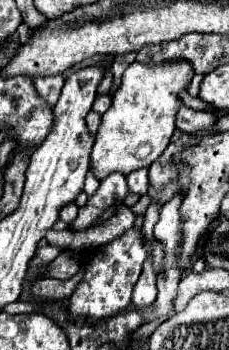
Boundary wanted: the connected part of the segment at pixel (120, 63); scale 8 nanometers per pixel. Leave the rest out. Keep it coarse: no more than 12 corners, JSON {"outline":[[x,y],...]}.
{"outline":[[136,52],[117,56],[110,68],[114,84],[109,92],[112,97],[120,86],[121,77],[129,64],[136,60]]}

